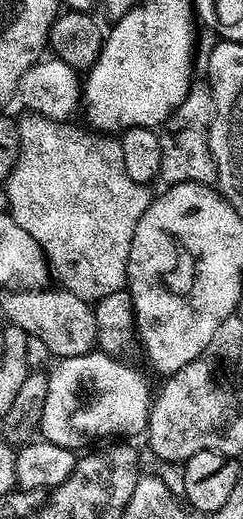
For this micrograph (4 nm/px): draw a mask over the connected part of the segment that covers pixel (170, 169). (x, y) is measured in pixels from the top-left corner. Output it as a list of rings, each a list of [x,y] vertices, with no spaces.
[[[195,81],[184,100],[160,127],[160,178],[175,186],[181,182],[195,182],[214,186],[218,180],[216,164],[210,151],[210,122],[214,118],[214,101],[209,85]]]

